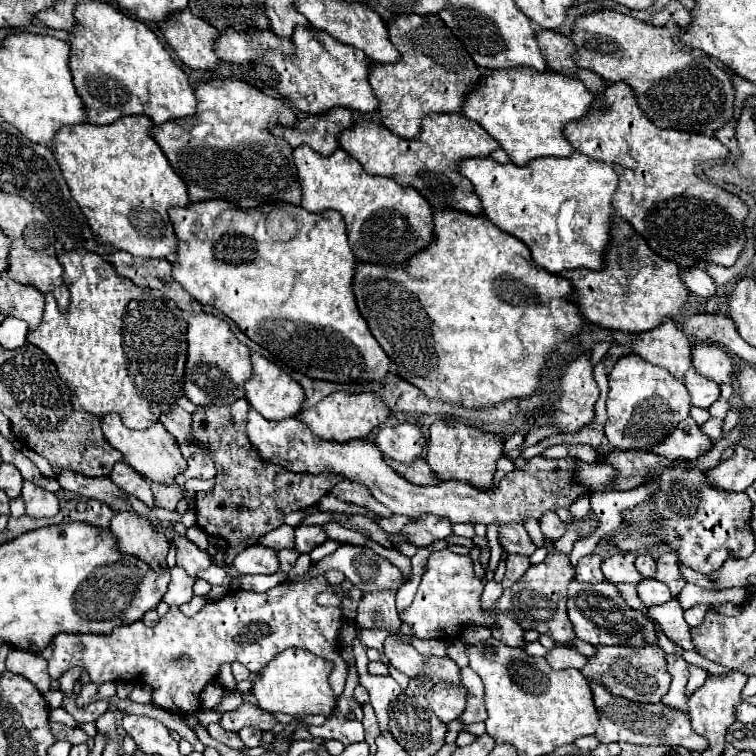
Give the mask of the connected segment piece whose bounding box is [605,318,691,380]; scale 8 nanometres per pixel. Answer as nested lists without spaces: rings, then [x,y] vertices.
[[[663,320],[661,326],[635,334],[633,344],[613,344],[607,352],[607,372],[623,354],[639,354],[651,364],[663,366],[675,378],[683,378],[683,372],[691,366],[691,344],[675,326],[675,320]]]

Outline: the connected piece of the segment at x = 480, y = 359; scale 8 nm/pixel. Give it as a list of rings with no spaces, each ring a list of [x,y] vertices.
[[[433,208],[433,238],[435,238],[435,242],[431,242],[427,248],[423,248],[421,252],[417,252],[415,256],[411,256],[407,260],[407,264],[403,268],[407,276],[397,276],[397,266],[357,262],[355,274],[353,274],[353,294],[357,300],[357,308],[359,308],[361,316],[365,318],[371,334],[381,344],[381,348],[391,358],[391,362],[397,364],[397,374],[403,380],[417,386],[419,390],[423,390],[427,394],[427,398],[437,398],[437,400],[451,402],[451,404],[463,404],[467,408],[495,406],[501,402],[501,394],[503,394],[503,402],[515,400],[515,398],[529,398],[539,386],[539,370],[543,368],[547,354],[553,352],[559,342],[577,336],[577,332],[583,326],[579,308],[567,300],[567,296],[573,292],[571,284],[565,278],[561,278],[557,274],[549,274],[541,266],[537,266],[531,258],[529,248],[519,238],[499,230],[485,216],[473,216],[473,214],[451,210],[451,208]]]

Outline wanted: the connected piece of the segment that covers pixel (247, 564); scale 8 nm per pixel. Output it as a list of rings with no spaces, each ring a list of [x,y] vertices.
[[[249,546],[235,556],[233,568],[239,574],[275,574],[279,572],[277,550],[267,546]]]

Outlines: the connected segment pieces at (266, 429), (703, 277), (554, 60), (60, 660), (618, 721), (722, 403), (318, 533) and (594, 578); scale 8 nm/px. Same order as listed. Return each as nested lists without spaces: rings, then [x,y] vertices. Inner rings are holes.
[[[251,410],[249,412],[249,422],[247,422],[247,436],[251,438],[253,446],[261,454],[263,460],[279,464],[291,472],[311,472],[317,474],[321,470],[331,470],[335,474],[345,476],[351,482],[361,482],[369,486],[371,494],[385,504],[391,512],[395,514],[405,514],[405,516],[421,516],[425,512],[431,512],[435,516],[443,516],[449,522],[475,522],[475,524],[509,524],[509,522],[523,522],[531,516],[537,520],[559,506],[569,508],[577,496],[605,490],[605,484],[615,478],[615,472],[611,466],[603,464],[603,460],[597,460],[593,464],[575,460],[571,456],[561,458],[561,460],[547,460],[543,456],[531,458],[525,470],[513,470],[507,474],[493,492],[479,492],[473,486],[461,482],[461,480],[447,480],[439,484],[427,484],[427,486],[417,486],[403,476],[395,474],[389,464],[383,460],[381,452],[377,450],[375,444],[369,442],[347,442],[347,444],[337,444],[337,442],[325,442],[321,438],[315,438],[307,426],[297,420],[297,418],[285,418],[279,422],[265,420],[259,412]]]
[[[699,266],[685,268],[681,272],[681,280],[687,286],[687,290],[697,294],[697,296],[709,298],[709,296],[715,294],[715,282],[713,282],[713,278],[703,268],[699,268]]]
[[[539,30],[537,34],[537,42],[541,48],[543,58],[547,60],[547,68],[565,76],[571,76],[571,56],[575,54],[575,46],[573,42],[559,32],[553,30]]]
[[[313,576],[305,582],[287,582],[279,584],[267,592],[251,592],[251,590],[229,590],[221,600],[207,602],[201,612],[195,616],[185,616],[179,608],[169,608],[169,612],[157,622],[153,628],[145,628],[143,622],[135,624],[125,624],[113,628],[109,634],[57,634],[53,638],[53,656],[49,660],[49,676],[51,680],[59,680],[63,672],[69,668],[77,666],[85,670],[95,684],[103,684],[109,680],[117,682],[135,682],[135,684],[149,684],[155,688],[153,692],[153,704],[179,716],[189,716],[199,710],[199,694],[203,688],[217,678],[219,668],[223,664],[233,664],[241,662],[247,670],[257,672],[259,668],[267,666],[271,658],[281,654],[287,648],[305,648],[321,658],[327,658],[335,664],[331,672],[331,686],[335,696],[343,692],[343,684],[347,678],[347,666],[345,660],[337,652],[337,638],[339,638],[339,628],[341,628],[341,608],[325,608],[315,604],[315,596],[327,588],[325,576]],[[187,656],[189,664],[173,664],[177,658]]]
[[[591,682],[591,690],[593,690],[593,700],[595,700],[595,706],[601,718],[599,730],[595,732],[599,742],[605,742],[605,744],[629,742],[629,744],[647,744],[647,746],[665,746],[665,744],[671,746],[673,744],[673,746],[683,746],[691,752],[703,752],[709,748],[703,736],[693,734],[689,716],[683,710],[675,710],[661,702],[659,704],[637,704],[637,702],[613,696],[593,682]]]
[[[724,399],[717,400],[708,409],[712,417],[717,417],[720,419],[724,419],[726,417],[728,410],[729,410],[729,403]]]
[[[303,524],[295,530],[295,550],[305,554],[311,552],[313,548],[317,548],[319,544],[323,544],[327,540],[327,532],[325,526],[317,526],[317,524]]]
[[[595,554],[583,556],[579,560],[579,564],[575,566],[575,578],[579,582],[589,582],[589,584],[597,584],[597,582],[605,582],[605,576],[601,572],[601,558]]]

